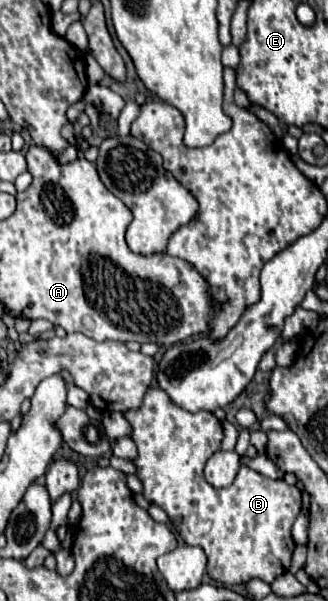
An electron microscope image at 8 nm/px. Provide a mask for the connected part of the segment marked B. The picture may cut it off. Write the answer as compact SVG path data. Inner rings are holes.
M153 385L143 399L141 409L127 411L127 421L133 427L133 441L137 443L139 457L135 459L137 477L143 483L143 495L151 503L159 505L171 519L173 527L181 533L187 545L197 545L205 551L209 559L207 573L211 579L221 581L225 585L245 583L253 577L273 583L275 577L283 575L291 564L291 553L295 549L291 537L291 525L301 513L301 491L295 485L287 485L283 479L269 479L261 473L251 469L239 469L233 483L223 489L215 489L213 485L205 483L203 467L205 461L219 451L221 445L221 423L209 411L189 413L177 407L169 395ZM181 447L187 447L187 453L181 453Z

